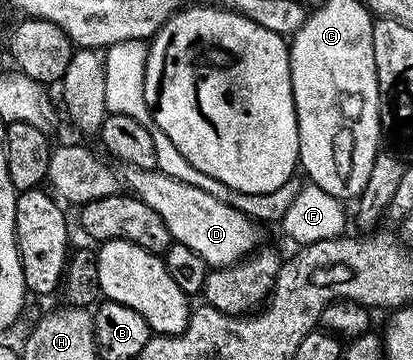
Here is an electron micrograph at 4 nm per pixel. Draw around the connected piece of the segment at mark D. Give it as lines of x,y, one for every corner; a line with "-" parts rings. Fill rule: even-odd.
127,167
122,178
140,200
160,215
171,239
200,254
207,267
221,268
245,260
259,247
259,225
208,192
173,179
157,169

